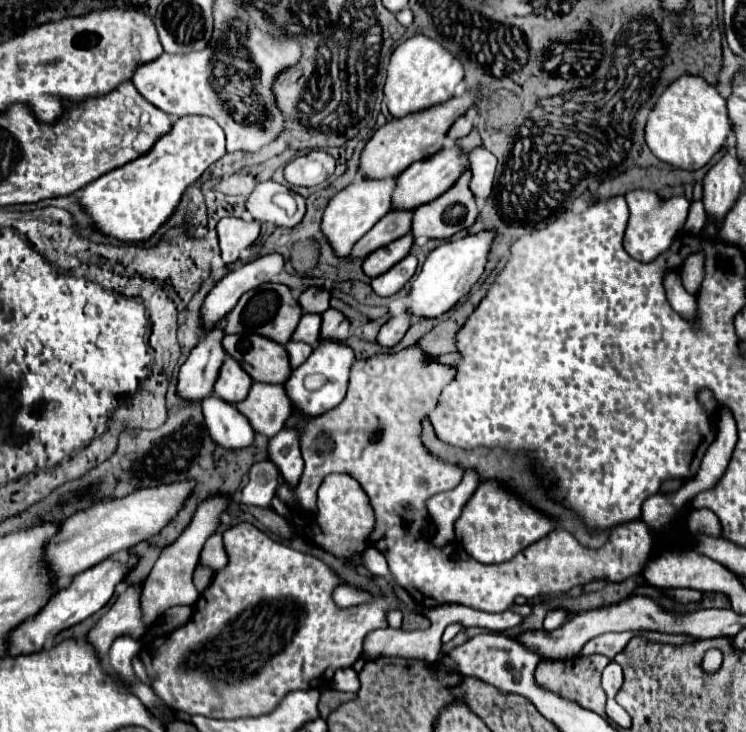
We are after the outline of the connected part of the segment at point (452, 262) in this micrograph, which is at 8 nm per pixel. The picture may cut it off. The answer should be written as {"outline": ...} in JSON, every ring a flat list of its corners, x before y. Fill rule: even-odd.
{"outline":[[484,230,478,234,468,234,460,240,446,242,446,244,438,246,436,250,432,250,430,256,426,258,418,278,412,280,412,290,410,290,412,302,408,306,412,316,414,318,440,316,440,314,448,312,452,306,456,306,462,298,466,298,470,294,472,286,484,274,494,238,496,238,496,230]]}

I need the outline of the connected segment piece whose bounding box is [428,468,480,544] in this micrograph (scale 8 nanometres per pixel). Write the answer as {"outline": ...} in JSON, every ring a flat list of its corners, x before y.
{"outline":[[468,468,462,482,444,494,436,494,436,498,428,500,428,512,432,514,432,522,436,524,436,542,448,544,454,542,454,522,460,518,464,506,480,486,480,474,476,468]]}

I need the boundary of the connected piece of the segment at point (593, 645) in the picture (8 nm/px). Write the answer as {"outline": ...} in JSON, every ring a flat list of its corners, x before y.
{"outline":[[622,632,622,634,604,634,604,636,596,636,590,642,584,644,584,648,580,650,578,656,590,656,590,654,601,654,613,660,626,646,628,638,632,638,634,634,630,632]]}

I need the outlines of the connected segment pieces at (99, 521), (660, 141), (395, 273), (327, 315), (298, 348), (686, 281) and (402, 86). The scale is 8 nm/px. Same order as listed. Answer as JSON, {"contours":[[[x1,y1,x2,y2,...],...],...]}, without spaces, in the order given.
{"contours":[[[190,478,182,482,134,490,124,498,112,496,108,500,96,500,90,508,64,520,60,534,46,548,46,558,52,568,54,580,72,578,96,566,98,562,114,556,116,552,128,550,130,546,158,534,166,524,170,524,178,516,178,512,190,498,194,486,196,482]],[[680,76,664,90,660,102,652,108,646,122,646,142,652,154,662,162,682,170,698,170,726,146,730,130,726,100,718,90,700,76]],[[408,254,404,260,400,260,396,266,392,266,388,272,372,278,370,286,378,296,392,296,398,290,406,286,406,282,414,276,418,266,418,258,414,254]],[[328,308,322,314,322,338,338,338,346,340,350,334,350,320,336,308]],[[288,342,286,350,290,354,290,364,292,368,298,368,302,362,308,360,308,354,312,354,312,346,304,344,304,342]],[[694,252,690,254,682,268,680,268,680,276,682,276,682,284,684,288,690,292,690,294,696,294,700,284,702,284,702,278,704,278,704,256,700,252]],[[416,34,406,42,402,42,392,52,388,64,388,78,384,86,384,98,388,110,392,116,402,118,404,114,412,114,416,110,424,110,428,106,444,102,450,96,454,96,454,90,462,78,464,78,464,66,452,52,448,52,442,44,438,44,428,36]]]}

